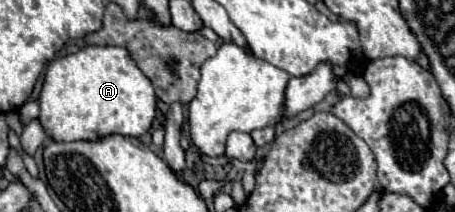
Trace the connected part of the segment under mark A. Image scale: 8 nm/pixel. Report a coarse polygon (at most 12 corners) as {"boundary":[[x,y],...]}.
{"boundary":[[125,48],[47,66],[39,122],[55,142],[139,138],[151,82]]}

